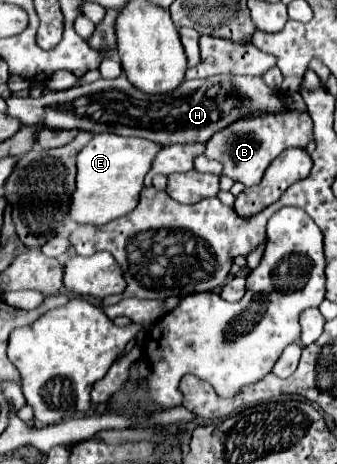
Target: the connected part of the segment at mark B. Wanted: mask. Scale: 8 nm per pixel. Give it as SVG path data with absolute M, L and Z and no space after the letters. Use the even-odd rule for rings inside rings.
M287 111L287 113L271 113L271 115L251 115L249 119L241 119L231 127L213 135L207 143L205 155L209 159L217 159L223 163L223 175L233 181L243 183L245 187L253 187L261 181L269 163L289 147L307 147L313 139L313 121L307 113Z

